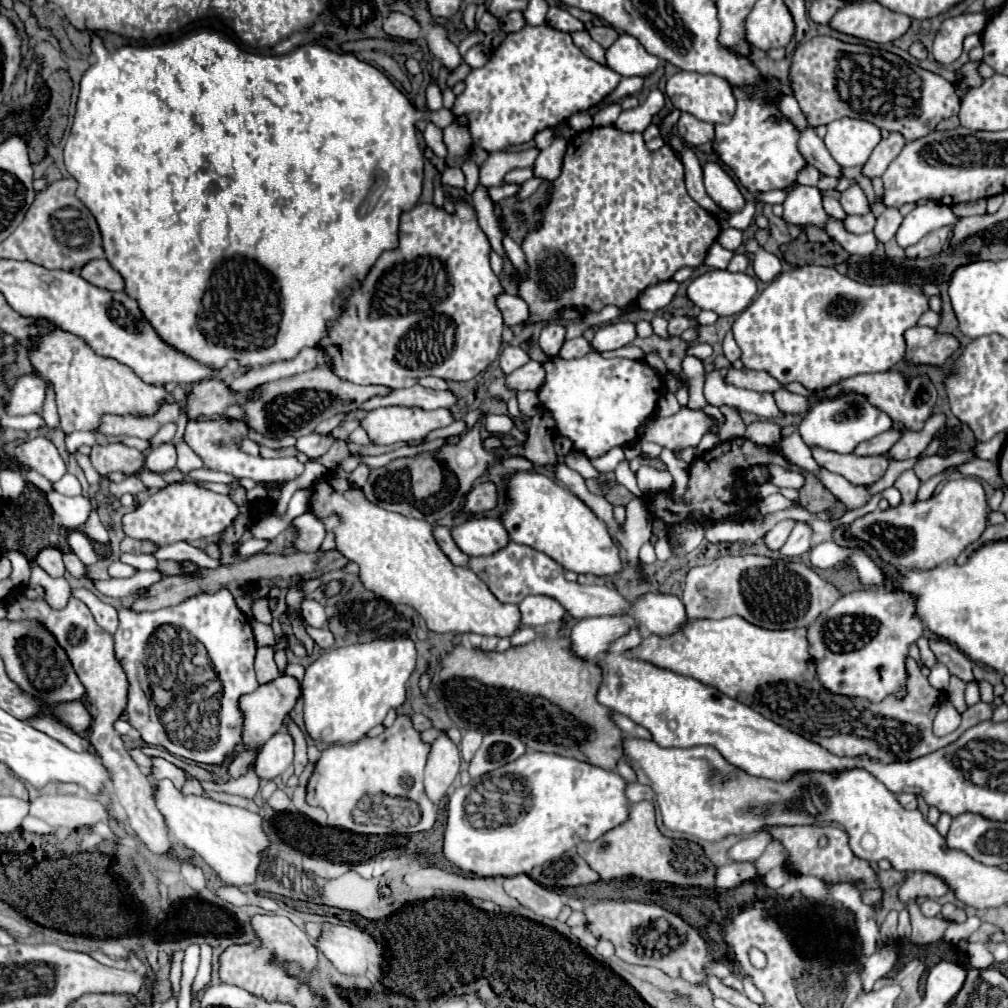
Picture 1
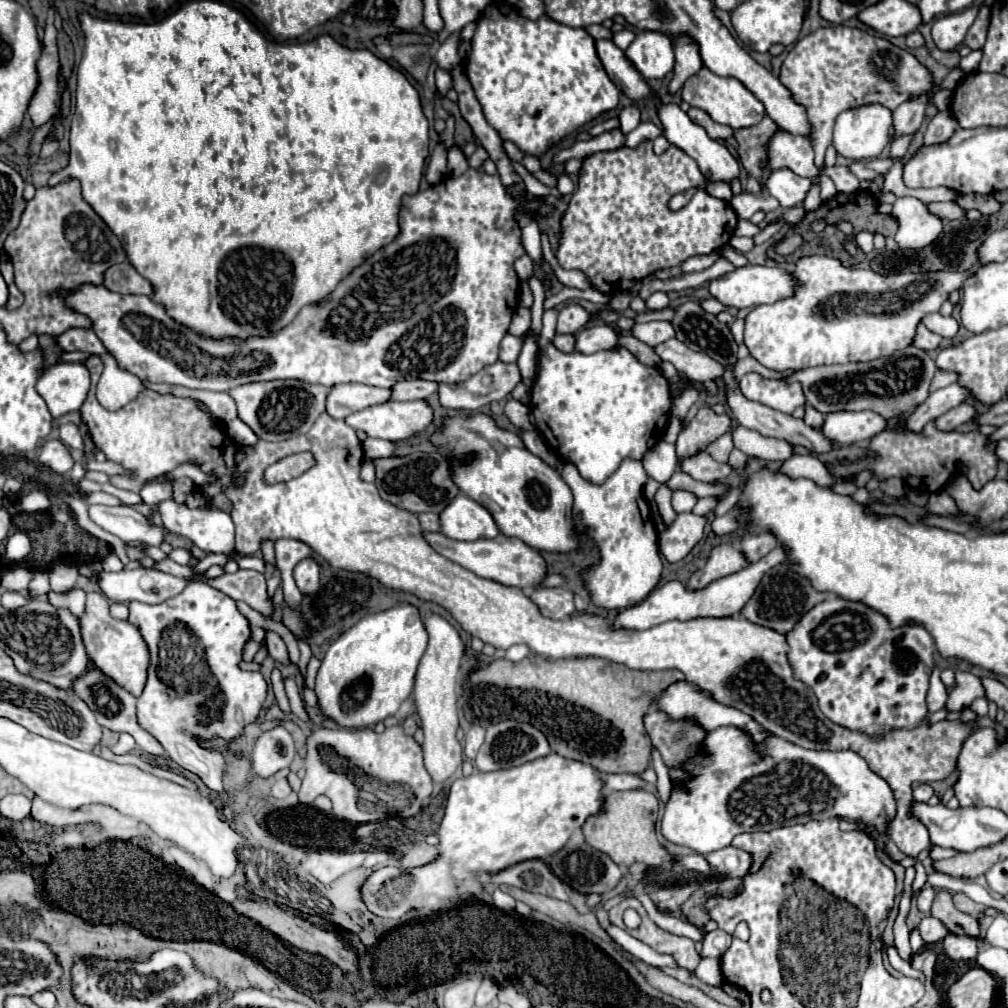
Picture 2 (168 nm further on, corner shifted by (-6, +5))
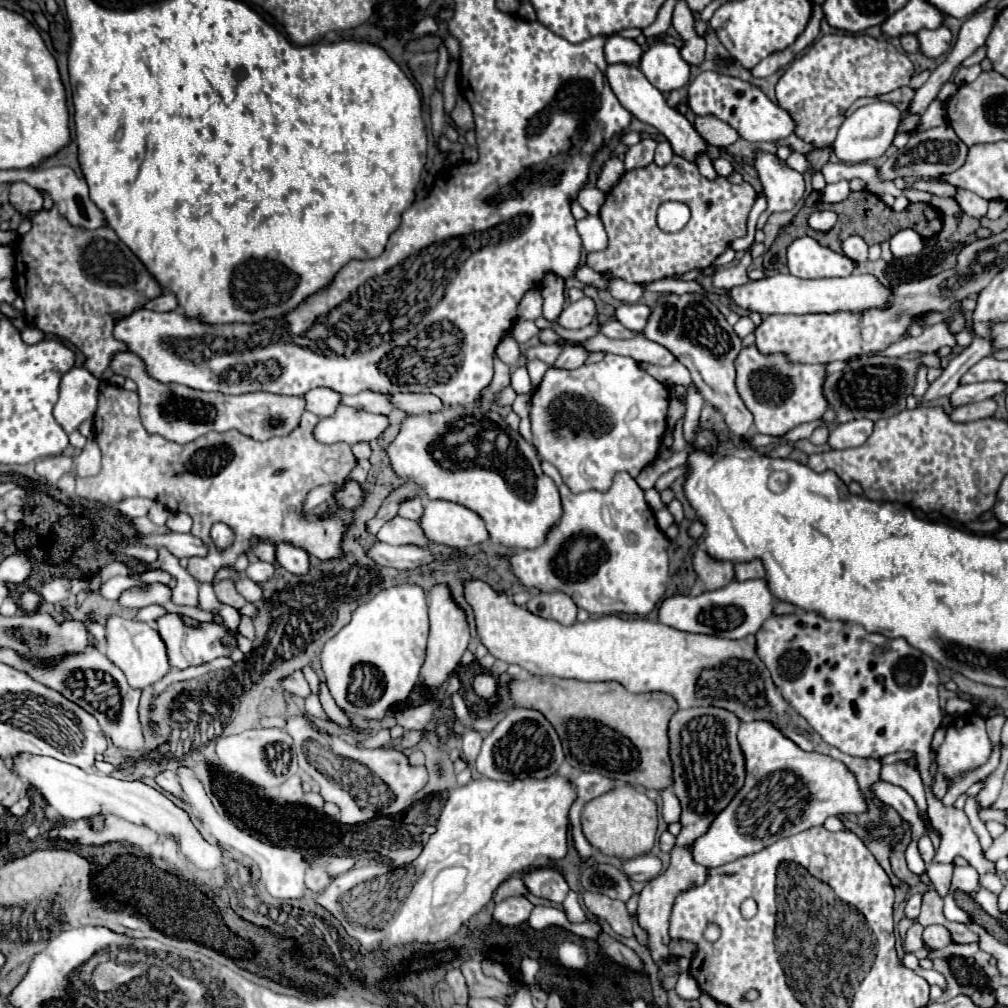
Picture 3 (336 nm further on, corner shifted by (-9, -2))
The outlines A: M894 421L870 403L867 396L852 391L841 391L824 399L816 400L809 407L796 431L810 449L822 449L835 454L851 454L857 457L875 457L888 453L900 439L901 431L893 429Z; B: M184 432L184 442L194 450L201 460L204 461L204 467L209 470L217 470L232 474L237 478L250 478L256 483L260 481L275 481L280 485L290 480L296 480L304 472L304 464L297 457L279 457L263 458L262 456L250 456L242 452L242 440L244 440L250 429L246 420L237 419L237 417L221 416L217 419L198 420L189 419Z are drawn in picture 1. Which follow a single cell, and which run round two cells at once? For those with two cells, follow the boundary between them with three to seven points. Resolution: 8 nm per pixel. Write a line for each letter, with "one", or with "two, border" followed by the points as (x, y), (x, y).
A: two, border (893, 429), (862, 441), (853, 452)
B: one

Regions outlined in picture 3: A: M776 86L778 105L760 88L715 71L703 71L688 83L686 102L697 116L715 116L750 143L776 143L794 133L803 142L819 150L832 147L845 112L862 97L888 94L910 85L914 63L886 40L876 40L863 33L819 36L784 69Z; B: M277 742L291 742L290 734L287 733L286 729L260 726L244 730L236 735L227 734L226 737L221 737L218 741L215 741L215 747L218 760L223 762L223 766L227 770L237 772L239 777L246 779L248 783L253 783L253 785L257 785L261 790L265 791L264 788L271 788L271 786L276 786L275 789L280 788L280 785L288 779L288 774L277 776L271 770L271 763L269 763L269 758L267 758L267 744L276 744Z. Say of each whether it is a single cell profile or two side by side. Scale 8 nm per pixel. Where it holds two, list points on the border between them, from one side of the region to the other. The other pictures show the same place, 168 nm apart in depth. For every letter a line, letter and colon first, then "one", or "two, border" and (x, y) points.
A: two, border (777, 105), (782, 107), (795, 122), (794, 132)
B: one

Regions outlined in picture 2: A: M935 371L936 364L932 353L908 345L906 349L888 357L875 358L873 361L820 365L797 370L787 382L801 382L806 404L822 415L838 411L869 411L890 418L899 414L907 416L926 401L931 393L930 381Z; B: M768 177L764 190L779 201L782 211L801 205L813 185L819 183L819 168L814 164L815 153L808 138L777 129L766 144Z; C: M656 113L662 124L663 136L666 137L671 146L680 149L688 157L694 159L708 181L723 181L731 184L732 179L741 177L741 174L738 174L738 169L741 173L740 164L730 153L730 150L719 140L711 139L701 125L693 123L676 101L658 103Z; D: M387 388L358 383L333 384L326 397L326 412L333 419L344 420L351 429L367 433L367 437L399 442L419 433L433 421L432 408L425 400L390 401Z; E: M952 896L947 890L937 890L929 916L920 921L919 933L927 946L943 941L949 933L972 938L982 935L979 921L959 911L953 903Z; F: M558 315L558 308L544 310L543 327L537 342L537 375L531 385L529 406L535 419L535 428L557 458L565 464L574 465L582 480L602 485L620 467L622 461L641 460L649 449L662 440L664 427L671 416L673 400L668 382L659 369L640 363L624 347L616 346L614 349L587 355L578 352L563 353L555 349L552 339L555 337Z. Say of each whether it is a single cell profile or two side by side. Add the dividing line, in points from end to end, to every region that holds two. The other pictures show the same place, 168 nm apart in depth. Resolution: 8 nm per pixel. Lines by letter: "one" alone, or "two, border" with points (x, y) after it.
A: one
B: two, border (769, 170), (787, 166), (800, 176), (818, 176)
C: one
D: two, border (388, 400), (358, 409), (343, 419)
E: two, border (929, 916), (937, 918), (949, 932)
F: one

